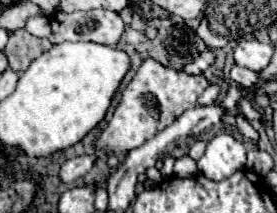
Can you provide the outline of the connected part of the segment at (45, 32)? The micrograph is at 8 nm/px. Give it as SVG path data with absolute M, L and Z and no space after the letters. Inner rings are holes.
M31 16L25 22L25 30L29 30L29 34L33 34L33 36L47 38L49 36L49 18L45 18L45 16Z

